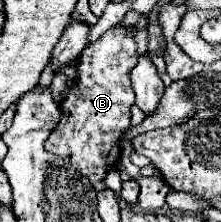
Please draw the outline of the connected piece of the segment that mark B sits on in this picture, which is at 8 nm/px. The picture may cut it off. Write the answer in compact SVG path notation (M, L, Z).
M113 27L103 37L87 45L77 63L79 77L73 81L67 97L61 103L63 117L45 141L45 149L69 157L75 171L91 181L95 191L107 189L105 175L117 167L121 157L121 135L131 121L131 105L135 93L129 73L137 65L137 45L127 33L127 27Z

